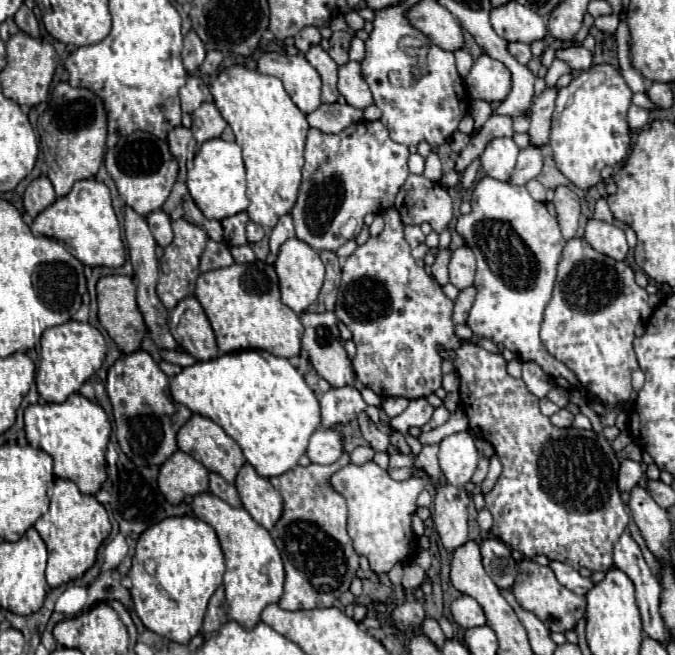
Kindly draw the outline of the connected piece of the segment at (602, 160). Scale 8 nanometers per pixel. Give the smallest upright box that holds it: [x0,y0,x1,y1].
[551,65,631,189]

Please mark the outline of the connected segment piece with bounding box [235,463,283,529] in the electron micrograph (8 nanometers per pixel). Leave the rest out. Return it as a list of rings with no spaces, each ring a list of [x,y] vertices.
[[[245,463],[235,479],[235,487],[249,515],[265,529],[271,529],[283,513],[283,499],[269,479],[257,475],[253,465]]]

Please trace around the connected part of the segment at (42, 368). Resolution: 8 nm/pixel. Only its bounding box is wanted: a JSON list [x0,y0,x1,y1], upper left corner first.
[37,321,105,403]

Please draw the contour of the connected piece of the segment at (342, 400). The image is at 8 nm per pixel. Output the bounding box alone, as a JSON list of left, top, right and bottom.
[321,387,367,429]

